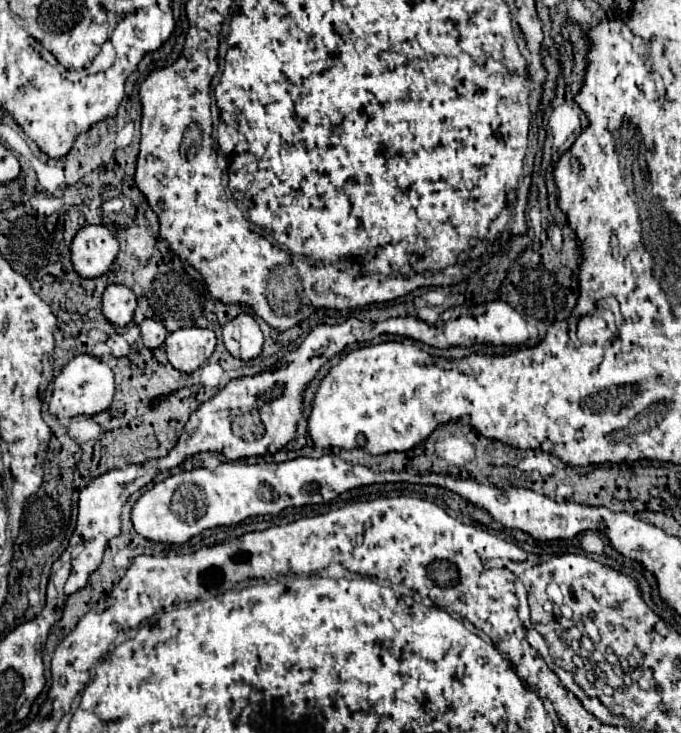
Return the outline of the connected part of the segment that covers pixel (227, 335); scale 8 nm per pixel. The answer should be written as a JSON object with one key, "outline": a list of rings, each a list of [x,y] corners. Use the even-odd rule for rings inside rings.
{"outline":[[[239,314],[223,328],[223,344],[231,352],[231,356],[241,360],[253,360],[263,350],[263,332],[253,316]]]}

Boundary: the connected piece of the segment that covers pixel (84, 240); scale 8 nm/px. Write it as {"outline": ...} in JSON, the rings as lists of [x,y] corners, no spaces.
{"outline":[[[85,226],[71,244],[71,262],[81,278],[103,276],[119,252],[119,242],[105,226]]]}

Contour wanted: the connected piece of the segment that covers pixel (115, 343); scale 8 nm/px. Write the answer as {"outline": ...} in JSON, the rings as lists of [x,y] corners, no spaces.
{"outline":[[[113,334],[109,340],[107,340],[107,346],[111,348],[111,354],[115,358],[123,358],[129,354],[129,344],[127,340],[121,336],[121,334]]]}

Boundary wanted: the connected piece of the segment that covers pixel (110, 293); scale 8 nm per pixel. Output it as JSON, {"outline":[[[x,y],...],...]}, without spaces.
{"outline":[[[119,284],[107,286],[103,294],[103,316],[113,326],[127,326],[133,320],[133,310],[137,308],[135,294]]]}

